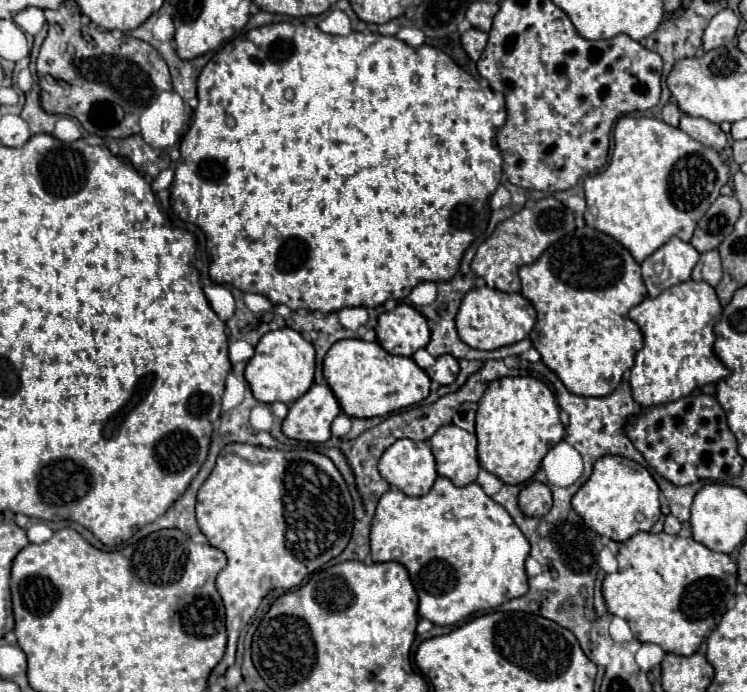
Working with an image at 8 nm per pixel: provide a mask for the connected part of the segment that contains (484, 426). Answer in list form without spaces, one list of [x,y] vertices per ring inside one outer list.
[[[503,377],[491,381],[485,395],[481,397],[477,409],[475,433],[479,439],[477,453],[479,453],[481,469],[493,473],[497,479],[501,479],[507,485],[521,485],[527,483],[537,473],[547,451],[565,437],[565,427],[559,417],[559,405],[545,383],[541,383],[535,377]]]

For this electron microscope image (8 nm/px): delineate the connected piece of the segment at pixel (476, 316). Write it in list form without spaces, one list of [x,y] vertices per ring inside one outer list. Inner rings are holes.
[[[489,287],[471,289],[457,313],[457,333],[459,337],[475,349],[499,349],[525,339],[535,325],[535,309],[521,293],[503,293]]]

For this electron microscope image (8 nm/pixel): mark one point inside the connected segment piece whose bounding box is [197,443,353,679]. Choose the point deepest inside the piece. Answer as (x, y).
(278, 515)

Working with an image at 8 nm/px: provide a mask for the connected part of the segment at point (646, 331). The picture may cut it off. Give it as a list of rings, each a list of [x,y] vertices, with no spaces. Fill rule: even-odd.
[[[691,279],[665,289],[655,299],[647,297],[643,303],[639,303],[637,307],[633,307],[629,311],[629,319],[633,319],[643,333],[643,349],[637,353],[635,365],[631,367],[631,377],[629,377],[631,395],[633,395],[635,403],[639,403],[645,409],[655,407],[655,405],[667,405],[671,401],[691,395],[691,391],[695,387],[703,387],[707,383],[717,383],[731,373],[719,361],[719,357],[715,357],[715,351],[713,351],[713,343],[715,343],[713,327],[721,319],[721,311],[723,311],[723,307],[717,299],[715,289],[711,285],[707,285],[705,281],[697,283]]]

